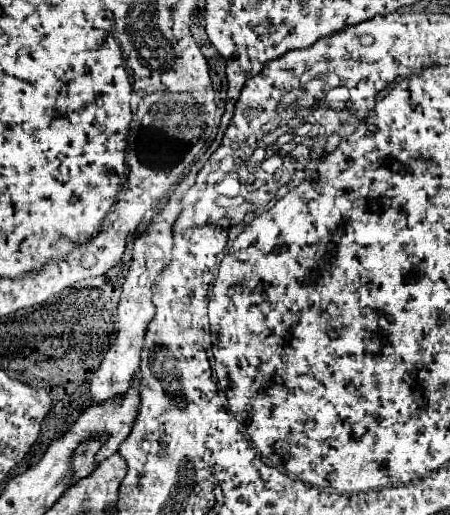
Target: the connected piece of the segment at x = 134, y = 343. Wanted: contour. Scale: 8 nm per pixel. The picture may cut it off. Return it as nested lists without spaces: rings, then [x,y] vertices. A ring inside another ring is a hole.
[[[193,175],[182,179],[176,186],[175,191],[173,191],[173,195],[171,195],[173,203],[169,203],[169,207],[161,209],[161,213],[157,213],[153,217],[153,221],[149,223],[147,231],[141,233],[141,237],[137,237],[137,241],[135,241],[131,269],[129,269],[129,275],[125,279],[119,309],[117,309],[119,319],[117,319],[117,327],[115,327],[117,329],[115,331],[115,343],[109,347],[109,351],[103,357],[103,363],[99,365],[99,369],[91,377],[91,399],[93,401],[105,401],[105,399],[111,399],[115,395],[123,395],[127,391],[127,387],[129,387],[129,381],[131,381],[133,373],[139,369],[145,331],[147,331],[147,325],[151,323],[151,319],[155,317],[155,305],[151,301],[153,285],[155,285],[155,279],[163,273],[163,269],[171,261],[173,225],[179,219],[181,199],[195,183],[195,180],[196,178],[193,178]]]

